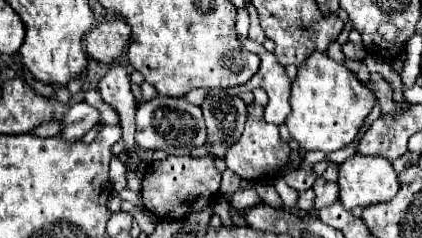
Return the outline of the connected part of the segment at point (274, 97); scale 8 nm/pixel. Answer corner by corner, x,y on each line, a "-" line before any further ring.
239,39
239,41
249,51
253,51
261,57
261,67
253,75
251,81
247,81
241,87
229,89
225,93
227,95
239,95
243,91
253,91
257,87
265,89
267,95
269,95
269,103
265,107
265,121
281,125
285,121
285,117
289,115
289,91
291,91
291,81
285,73
285,67
281,67
279,61
275,61
275,55
265,51
263,45
251,41
251,39

